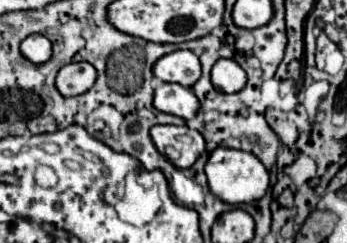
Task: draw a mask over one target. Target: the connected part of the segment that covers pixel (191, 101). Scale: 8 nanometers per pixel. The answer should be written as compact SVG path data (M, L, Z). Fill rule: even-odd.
M164 83L154 91L154 107L164 113L178 115L186 121L194 119L200 111L200 101L190 87L176 83Z

